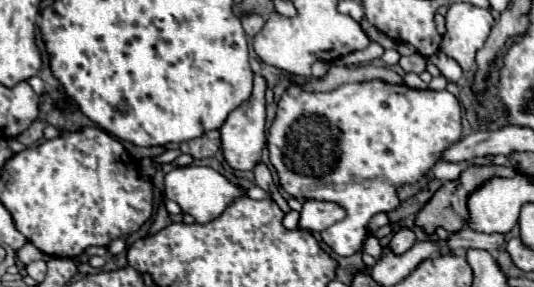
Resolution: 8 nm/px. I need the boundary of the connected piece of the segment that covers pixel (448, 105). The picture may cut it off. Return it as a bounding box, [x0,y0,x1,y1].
[270,80,462,256]

